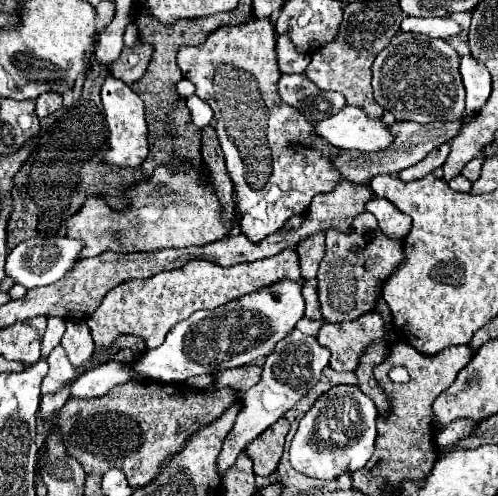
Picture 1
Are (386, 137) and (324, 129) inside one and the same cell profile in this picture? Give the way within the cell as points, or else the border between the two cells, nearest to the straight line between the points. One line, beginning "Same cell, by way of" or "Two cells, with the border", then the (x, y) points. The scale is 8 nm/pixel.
Same cell, by way of (368, 134)

